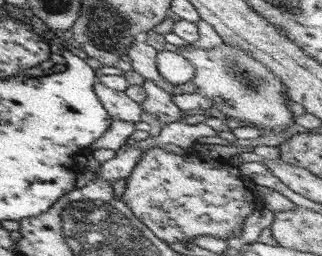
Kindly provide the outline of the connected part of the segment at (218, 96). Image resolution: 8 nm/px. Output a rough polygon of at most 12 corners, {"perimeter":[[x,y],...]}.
{"perimeter":[[221,43],[179,54],[190,83],[226,122],[281,131],[294,122],[266,66]]}

